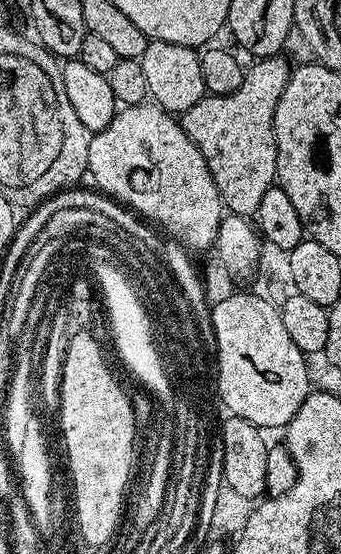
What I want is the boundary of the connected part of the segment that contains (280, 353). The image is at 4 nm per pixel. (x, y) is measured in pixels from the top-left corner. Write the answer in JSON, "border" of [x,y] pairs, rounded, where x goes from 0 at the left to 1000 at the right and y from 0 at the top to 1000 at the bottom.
{"border":[[[680,525],[672,536],[619,552],[622,594],[639,619],[628,639],[630,652],[651,655],[648,718],[666,718],[669,731],[692,740],[692,753],[721,756],[733,765],[754,767],[765,778],[786,774],[830,776],[886,735],[909,708],[903,697],[903,659],[897,639],[862,626],[850,605],[839,605],[839,590],[827,590],[821,560],[801,551],[783,534],[762,536],[745,525]]]}

